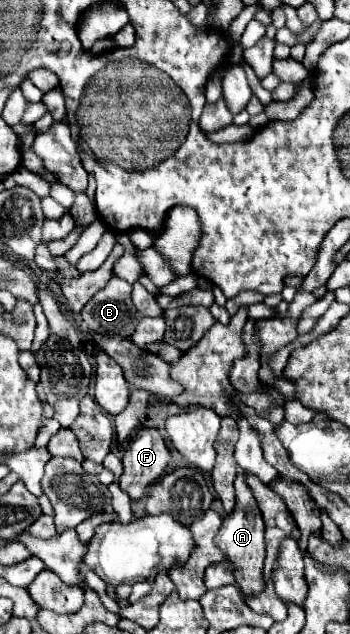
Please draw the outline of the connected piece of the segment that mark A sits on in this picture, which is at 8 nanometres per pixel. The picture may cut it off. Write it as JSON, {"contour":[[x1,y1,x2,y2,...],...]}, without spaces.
{"contour":[[237,475,235,479,235,493,237,493,237,503,233,513,229,513,223,519,223,525,215,537,217,547,225,553,227,561,233,565,233,577,241,589,241,595,259,595,265,589,263,581,263,561,265,561,265,539,263,539,263,519,261,511,255,503,255,497,251,489,245,483,243,475]]}

